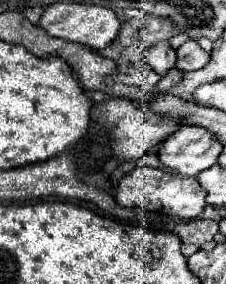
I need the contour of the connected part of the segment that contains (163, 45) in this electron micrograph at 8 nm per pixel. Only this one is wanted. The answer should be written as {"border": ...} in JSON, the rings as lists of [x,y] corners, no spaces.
{"border":[[[160,42],[146,52],[146,62],[156,74],[166,76],[166,72],[176,68],[176,52],[170,48],[168,42]]]}

